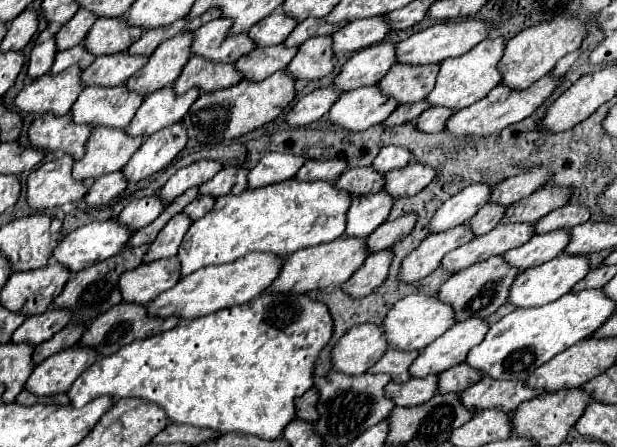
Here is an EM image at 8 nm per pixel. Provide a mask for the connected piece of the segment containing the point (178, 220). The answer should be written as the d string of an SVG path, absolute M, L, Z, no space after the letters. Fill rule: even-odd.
M185 214L173 216L165 224L165 228L159 232L159 236L151 242L147 254L143 256L143 264L155 262L155 260L161 260L161 258L173 258L177 254L177 248L179 248L189 226L191 226L191 220Z

